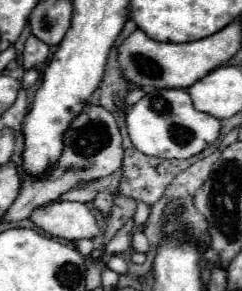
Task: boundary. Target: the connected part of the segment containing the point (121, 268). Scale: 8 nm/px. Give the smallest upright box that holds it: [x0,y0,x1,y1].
[106,255,128,275]

